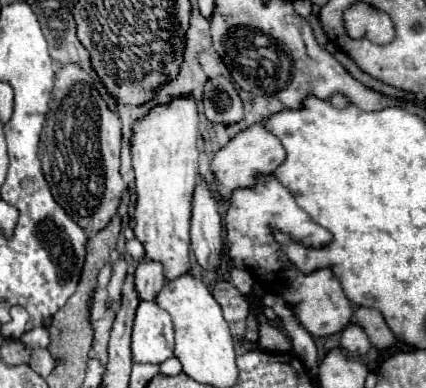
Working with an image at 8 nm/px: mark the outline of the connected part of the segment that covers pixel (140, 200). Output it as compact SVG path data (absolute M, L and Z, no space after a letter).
M191 97L175 99L169 105L155 107L149 117L137 121L135 125L135 139L131 145L133 169L135 169L135 237L145 247L145 259L155 259L163 263L163 271L167 271L165 281L177 279L179 275L191 273L191 259L189 259L189 229L191 229L191 195L197 185L197 103Z

